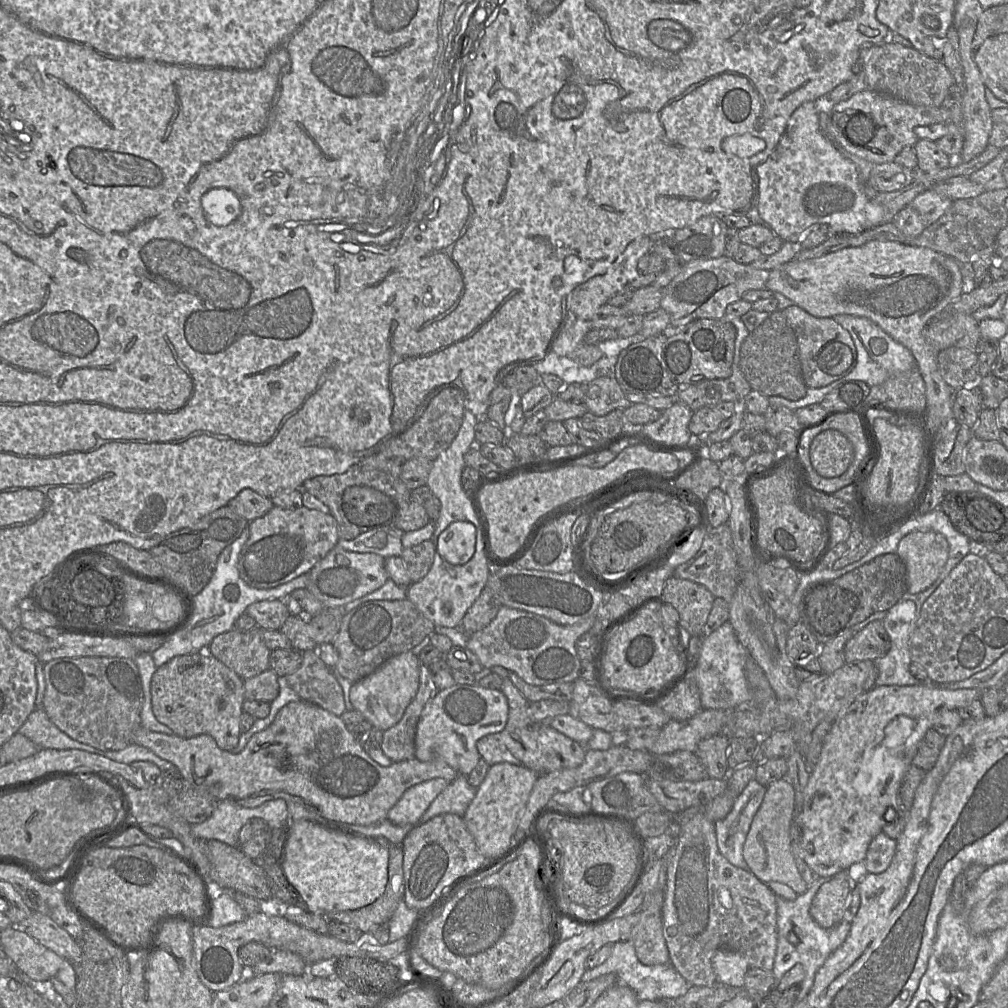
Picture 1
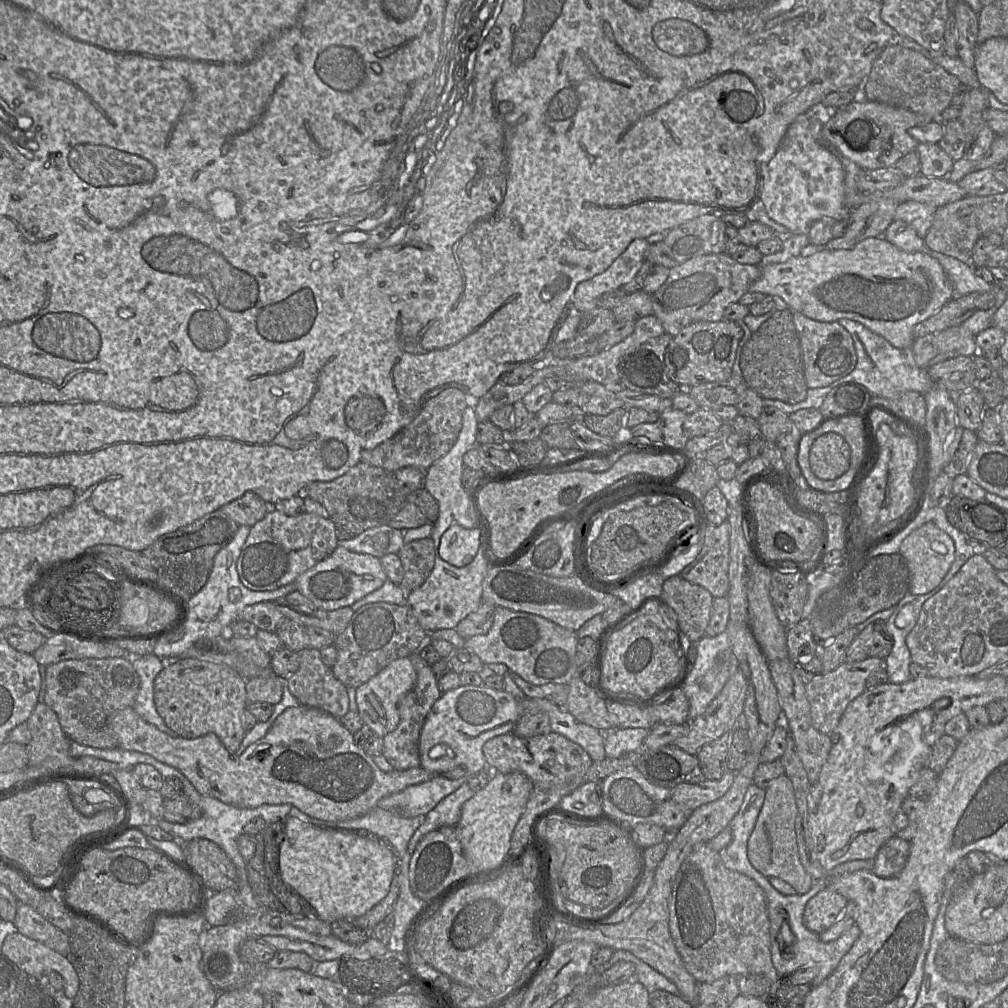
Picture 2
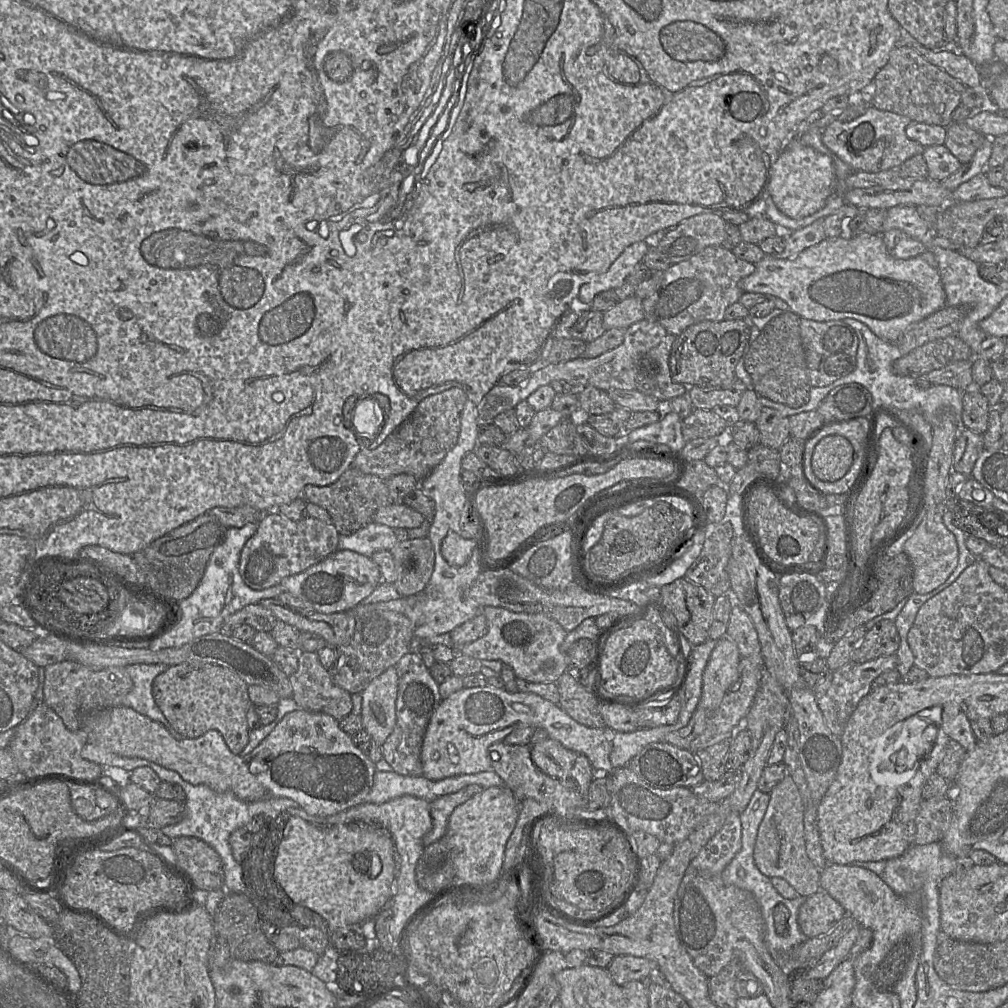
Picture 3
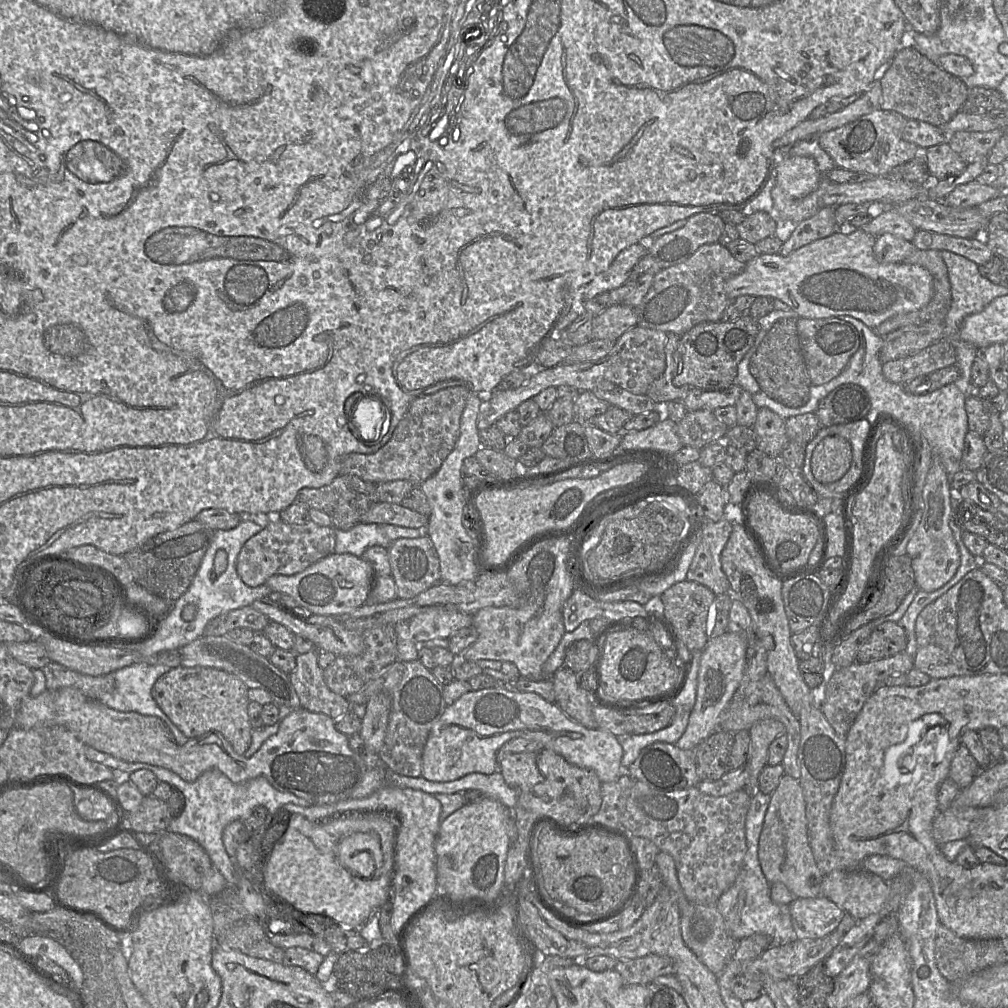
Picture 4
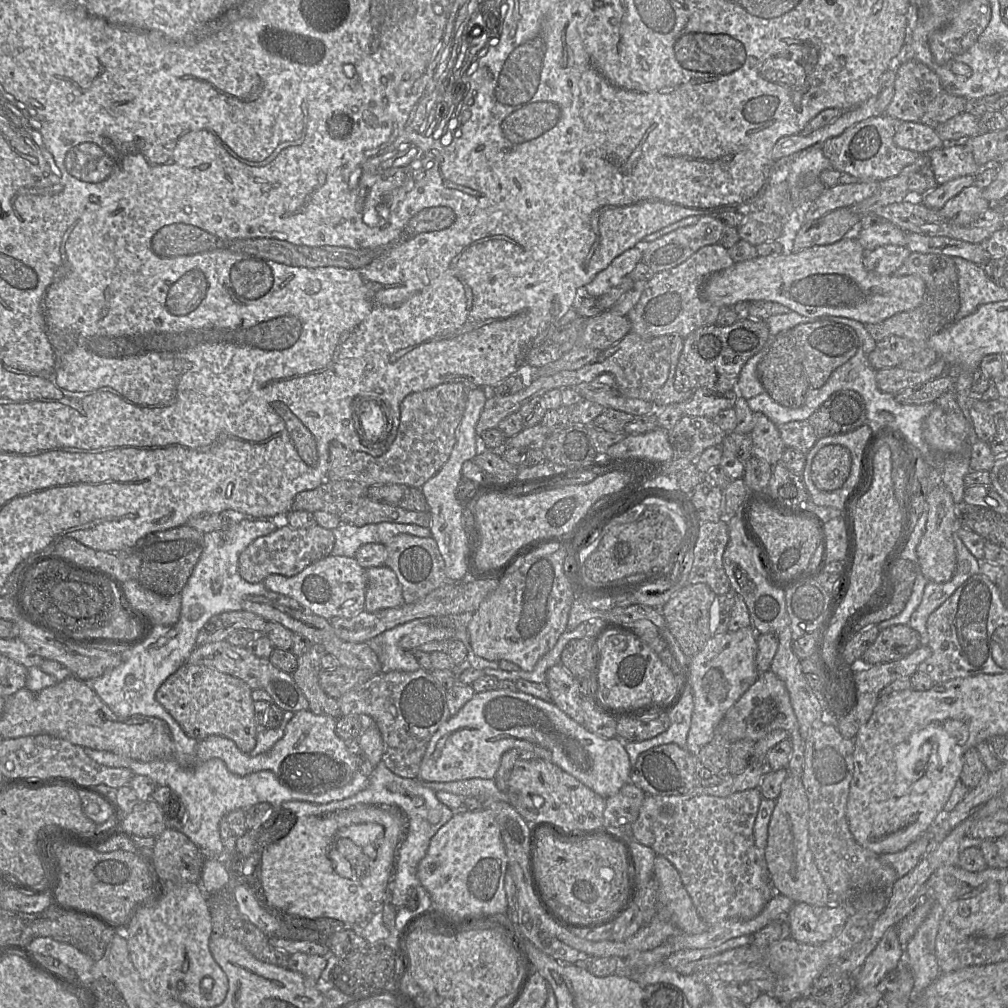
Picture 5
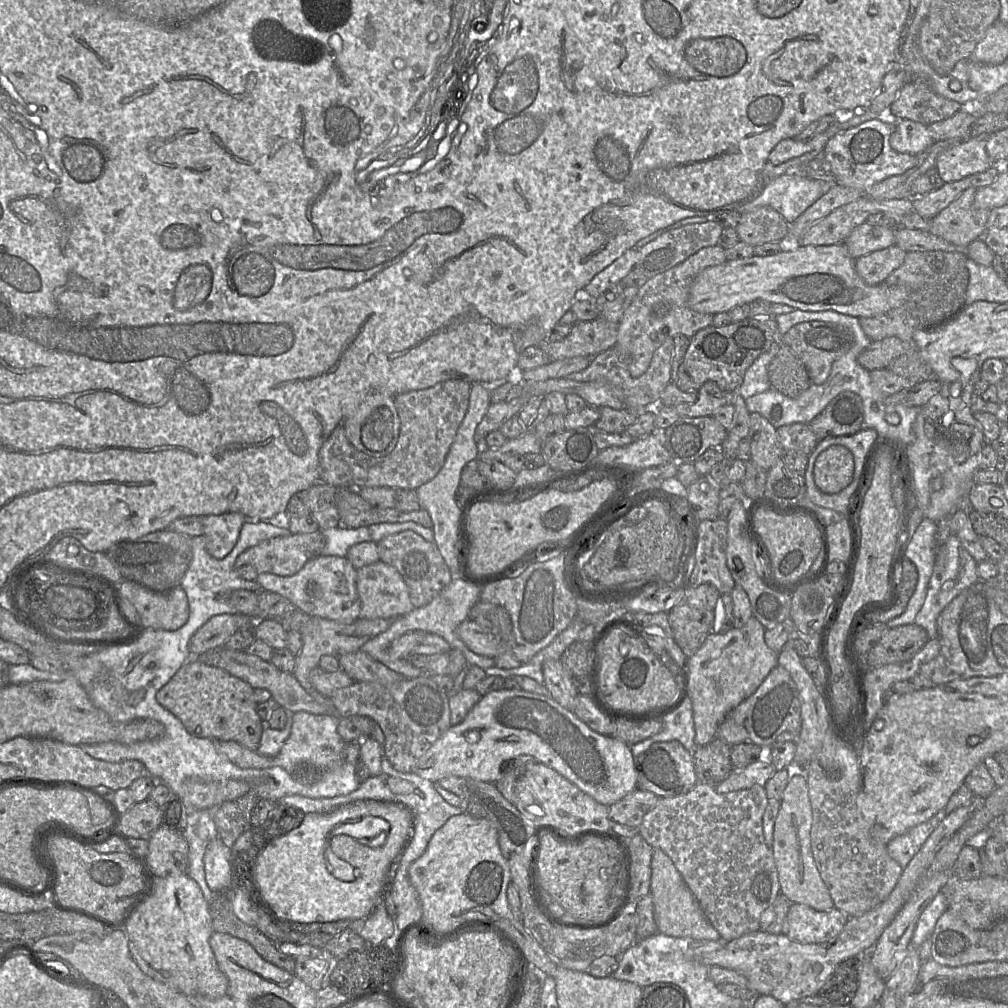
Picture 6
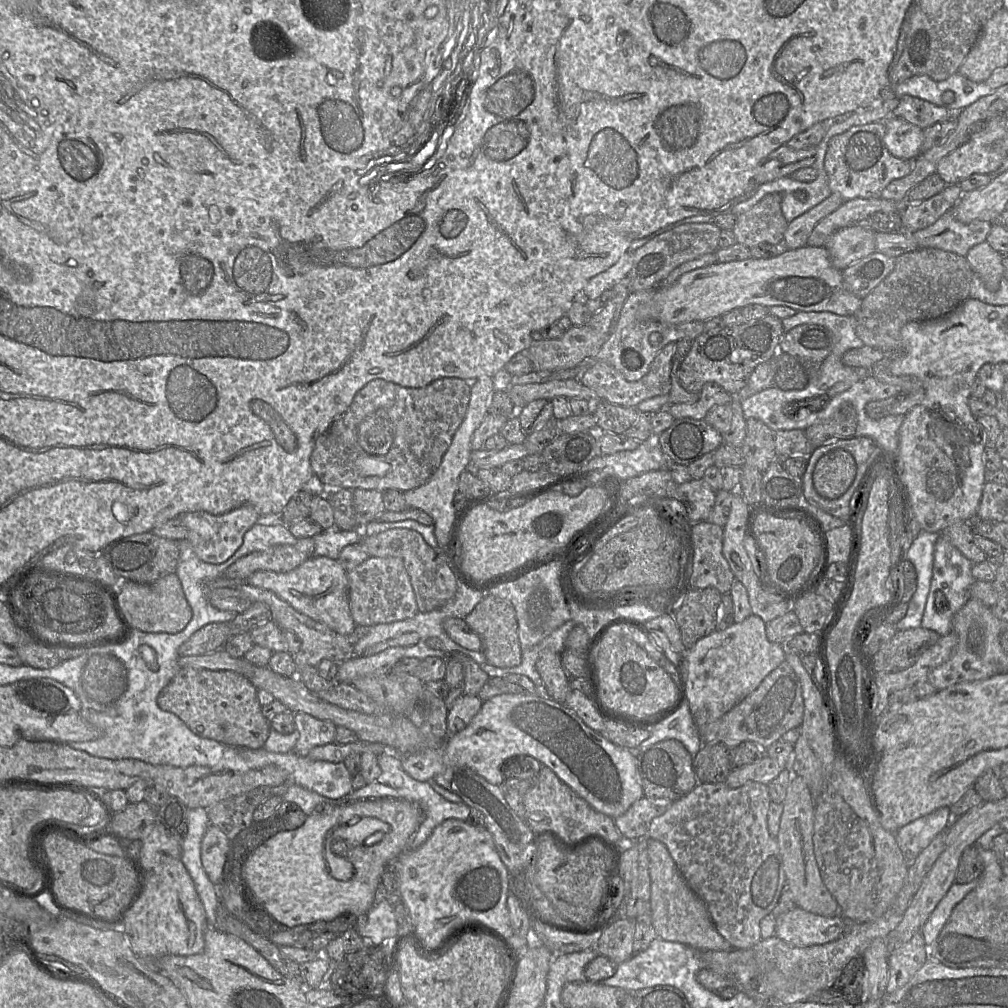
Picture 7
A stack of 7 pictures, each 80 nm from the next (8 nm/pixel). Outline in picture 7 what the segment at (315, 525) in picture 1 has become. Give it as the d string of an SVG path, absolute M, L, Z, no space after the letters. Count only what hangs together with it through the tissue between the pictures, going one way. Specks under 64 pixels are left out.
M313 537L300 538L293 545L276 545L263 551L252 552L229 566L224 576L246 581L257 571L289 572L314 555Z

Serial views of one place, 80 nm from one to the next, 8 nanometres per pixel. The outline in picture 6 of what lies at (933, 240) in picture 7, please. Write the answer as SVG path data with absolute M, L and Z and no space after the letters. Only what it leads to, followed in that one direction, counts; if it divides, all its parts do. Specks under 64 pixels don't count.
M970 186L932 218L929 232L960 248L983 238L990 210L974 207L977 189Z

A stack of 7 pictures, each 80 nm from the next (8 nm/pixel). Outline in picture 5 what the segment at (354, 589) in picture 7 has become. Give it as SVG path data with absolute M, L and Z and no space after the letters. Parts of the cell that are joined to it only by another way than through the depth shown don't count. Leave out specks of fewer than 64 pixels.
M387 566L370 567L366 574L365 611L375 612L405 604L402 586L392 569Z

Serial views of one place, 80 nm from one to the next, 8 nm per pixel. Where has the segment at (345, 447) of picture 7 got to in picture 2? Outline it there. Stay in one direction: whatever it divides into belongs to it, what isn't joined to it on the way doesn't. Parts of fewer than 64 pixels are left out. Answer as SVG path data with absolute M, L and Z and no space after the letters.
M448 388L428 399L417 416L394 436L371 450L364 450L361 462L395 472L403 467L427 470L455 444L463 425L467 408L466 394L458 388Z

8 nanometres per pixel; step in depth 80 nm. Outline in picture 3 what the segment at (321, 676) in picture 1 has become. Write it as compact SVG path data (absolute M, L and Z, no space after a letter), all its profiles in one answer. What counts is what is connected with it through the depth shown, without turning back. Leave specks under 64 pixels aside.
M298 652L298 669L289 676L289 681L293 690L292 698L300 709L323 712L338 721L352 713L351 694L333 682L328 669L320 663L317 652Z

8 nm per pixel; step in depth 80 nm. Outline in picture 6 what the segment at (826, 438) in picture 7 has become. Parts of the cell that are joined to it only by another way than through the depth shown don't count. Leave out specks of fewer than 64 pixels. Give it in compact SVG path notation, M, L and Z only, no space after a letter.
M851 391L835 396L810 423L818 440L852 435L862 429L864 409L861 397Z

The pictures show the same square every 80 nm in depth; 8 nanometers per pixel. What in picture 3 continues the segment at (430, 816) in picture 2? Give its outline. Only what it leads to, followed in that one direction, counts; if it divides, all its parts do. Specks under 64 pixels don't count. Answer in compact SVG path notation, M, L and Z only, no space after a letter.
M465 789L456 793L440 796L430 802L430 815L432 818L432 829L423 837L424 848L440 840L446 833L448 819L453 810L466 802L469 795Z

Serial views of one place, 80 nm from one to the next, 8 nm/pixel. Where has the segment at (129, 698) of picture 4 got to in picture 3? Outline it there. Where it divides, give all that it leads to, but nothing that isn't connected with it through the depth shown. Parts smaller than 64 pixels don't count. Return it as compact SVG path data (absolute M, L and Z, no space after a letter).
M131 664L125 666L126 672L133 681L133 687L122 698L121 706L132 708L153 721L161 723L173 738L182 740L185 737L173 729L157 706L152 694L152 684L155 677L168 667L165 664Z

